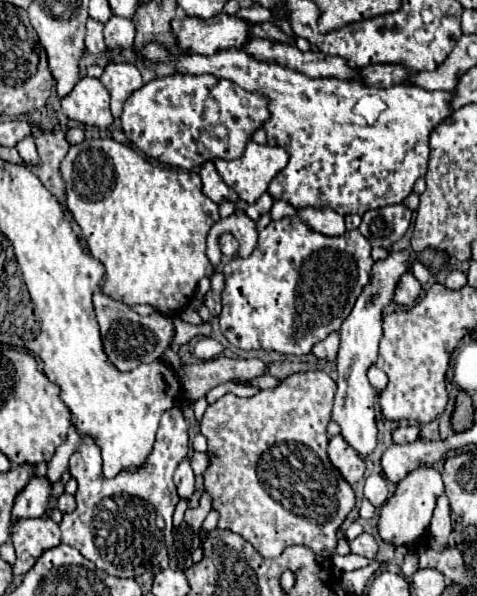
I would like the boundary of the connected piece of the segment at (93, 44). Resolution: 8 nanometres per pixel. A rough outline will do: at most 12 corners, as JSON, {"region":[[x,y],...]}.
{"region":[[86,23],[86,51],[100,55],[106,51],[102,23]]}

